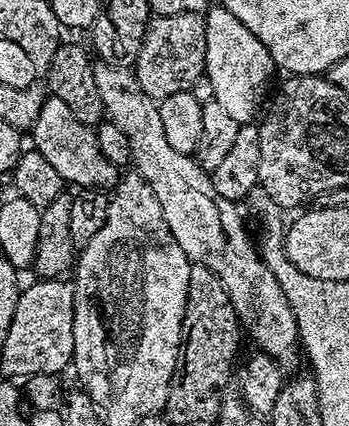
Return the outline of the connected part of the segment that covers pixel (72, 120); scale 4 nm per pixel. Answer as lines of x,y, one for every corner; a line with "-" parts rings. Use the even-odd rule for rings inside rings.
52,97
46,98
43,109
39,109
39,117
33,122
31,134
32,146
39,153
43,153
47,161
51,161
51,165
59,172
59,177
65,179
66,184
73,186
74,183
74,188
77,189
116,188
119,182
119,169
111,165
107,157
103,157
96,130
83,125
75,117
75,113
71,113
71,109
63,105
63,101

